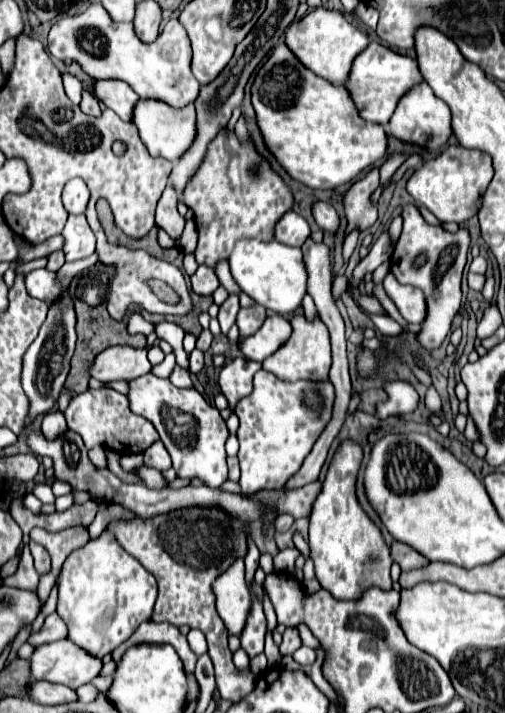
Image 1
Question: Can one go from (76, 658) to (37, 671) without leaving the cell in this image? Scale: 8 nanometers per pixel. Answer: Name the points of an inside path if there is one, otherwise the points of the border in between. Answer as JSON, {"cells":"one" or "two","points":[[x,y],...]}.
{"cells":"one","points":[[46,655]]}

